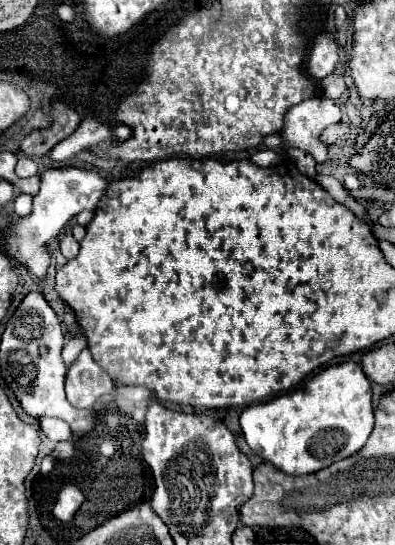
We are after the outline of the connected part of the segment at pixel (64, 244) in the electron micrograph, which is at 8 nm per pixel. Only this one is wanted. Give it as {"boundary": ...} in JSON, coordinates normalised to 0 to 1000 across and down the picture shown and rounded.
{"boundary":[[[165,431],[149,453],[154,453],[154,464],[159,464],[165,475],[185,475],[200,464],[200,446],[190,442],[185,431]]]}

